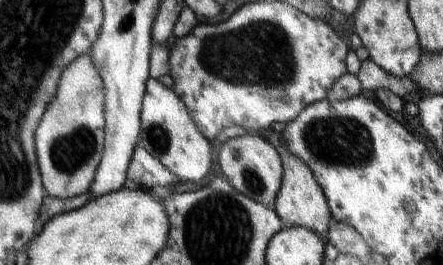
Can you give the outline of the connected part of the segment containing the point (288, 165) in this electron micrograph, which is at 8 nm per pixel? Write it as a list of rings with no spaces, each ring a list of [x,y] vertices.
[[[272,141],[272,144],[280,154],[283,165],[283,178],[281,181],[281,189],[277,193],[276,199],[272,204],[273,210],[278,217],[284,222],[284,227],[306,228],[316,232],[319,236],[326,239],[327,233],[330,231],[330,221],[332,214],[330,213],[325,195],[314,179],[310,168],[300,161],[295,155],[287,152],[282,145],[282,141]]]

